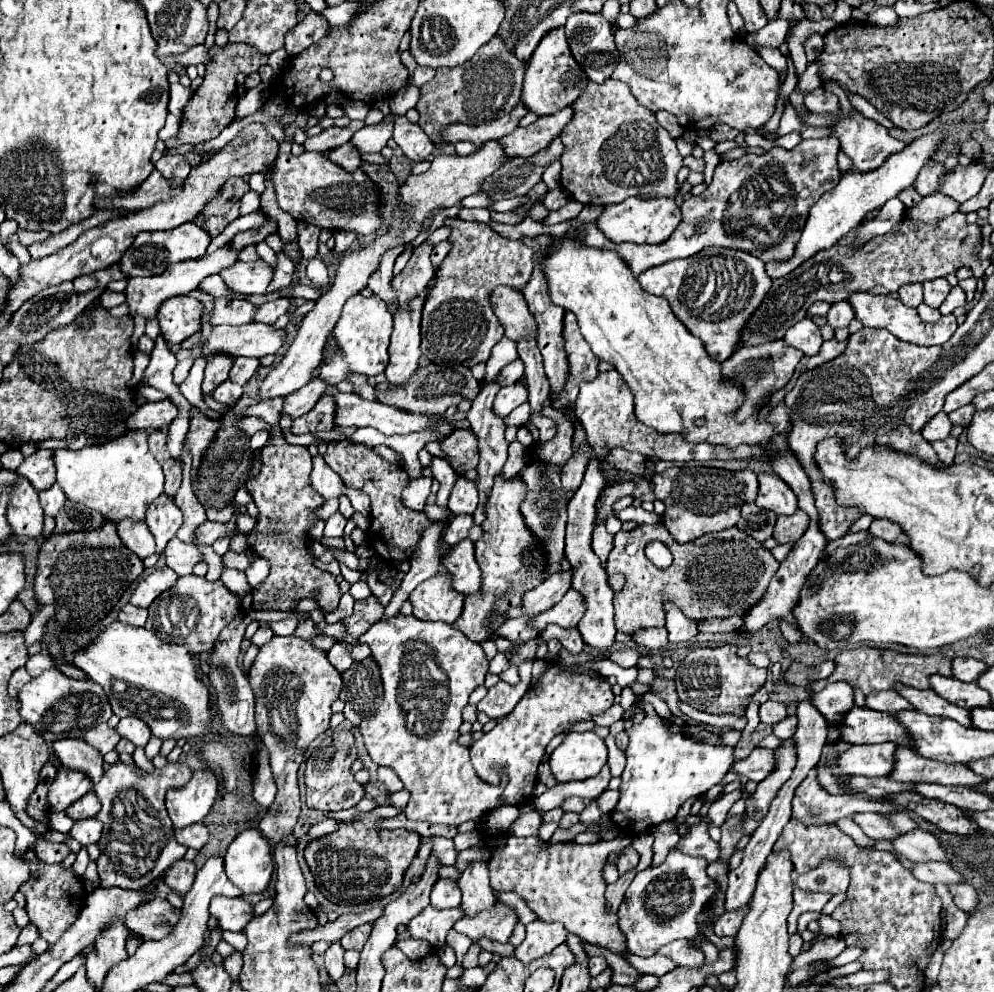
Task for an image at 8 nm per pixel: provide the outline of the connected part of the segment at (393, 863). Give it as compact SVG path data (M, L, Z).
M362 814L354 824L344 824L336 832L306 846L306 862L314 874L318 890L334 904L366 904L400 890L402 874L418 852L420 836L412 830L374 830L378 816Z

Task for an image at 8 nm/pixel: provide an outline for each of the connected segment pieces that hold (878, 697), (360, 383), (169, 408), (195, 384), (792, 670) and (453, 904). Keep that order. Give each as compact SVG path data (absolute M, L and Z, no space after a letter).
M882 690L882 692L868 694L866 706L870 710L880 710L880 712L888 712L888 714L896 714L898 710L910 710L912 708L912 704L908 700L904 700L894 690Z
M350 372L346 378L350 384L354 384L354 392L366 400L374 400L374 386L368 382L366 374L358 374L358 372Z
M160 400L160 402L146 402L142 404L130 418L130 428L162 428L168 426L178 416L178 406L172 400Z
M196 358L194 366L190 368L190 376L188 376L179 388L192 406L200 408L206 417L218 419L220 418L220 414L208 408L202 400L201 386L204 378L204 368L206 368L206 360L204 358Z
M826 660L826 662L818 664L818 666L804 666L804 664L794 662L788 668L788 672L784 674L784 678L786 678L786 682L796 684L796 686L808 686L814 680L828 678L832 672L834 672L834 662L832 660Z
M438 880L430 894L430 904L438 910L458 908L462 902L462 892L454 880Z

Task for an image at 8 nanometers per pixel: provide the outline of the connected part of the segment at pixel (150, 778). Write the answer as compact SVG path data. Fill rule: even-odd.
M182 762L178 764L166 764L162 770L154 770L152 774L146 774L142 778L136 778L136 774L126 766L126 764L112 764L106 774L102 776L102 780L94 786L94 792L102 804L102 810L98 812L98 820L104 824L102 828L102 838L98 842L100 846L100 858L98 858L98 874L102 880L104 888L112 888L112 886L122 886L122 888L142 888L146 886L146 882L156 880L166 868L170 868L178 858L184 858L186 854L186 846L174 842L174 828L172 822L168 818L166 812L166 790L168 788L182 788L186 780L192 778L192 772L188 770L188 766L184 766ZM120 854L128 854L132 856L132 864L126 866L118 856Z

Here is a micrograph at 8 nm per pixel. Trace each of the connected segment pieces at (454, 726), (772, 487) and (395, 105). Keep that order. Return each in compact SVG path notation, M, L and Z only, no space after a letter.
M402 614L374 624L364 636L360 636L360 642L370 644L372 654L380 664L384 682L384 700L376 716L360 724L360 732L364 736L370 758L378 766L390 766L404 782L404 788L410 790L410 802L404 808L406 818L430 824L460 826L466 820L478 820L486 812L498 808L502 786L482 782L474 772L468 748L458 742L458 728L462 724L460 712L468 704L468 696L472 694L472 690L484 684L484 678L488 674L490 660L486 658L482 646L472 642L452 624L424 622L414 616Z
M760 472L758 482L760 482L760 492L756 504L760 508L772 510L776 514L792 514L798 508L794 492L790 490L790 486L786 486L786 482L782 482L782 478L778 478L778 474Z
M406 84L402 90L398 90L398 94L394 94L390 98L390 112L392 114L406 114L410 108L416 106L420 96L420 88Z

